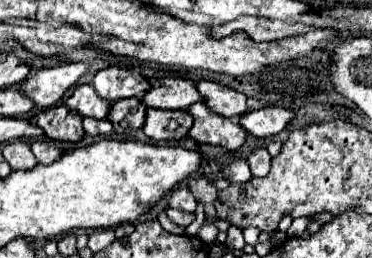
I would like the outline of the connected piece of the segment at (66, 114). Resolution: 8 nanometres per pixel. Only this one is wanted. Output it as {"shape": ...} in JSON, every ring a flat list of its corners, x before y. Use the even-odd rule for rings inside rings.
{"shape":[[64,105,50,107,36,113,30,119,30,123,42,127,44,133,54,141,80,141,84,137,82,115,78,115,76,111]]}

